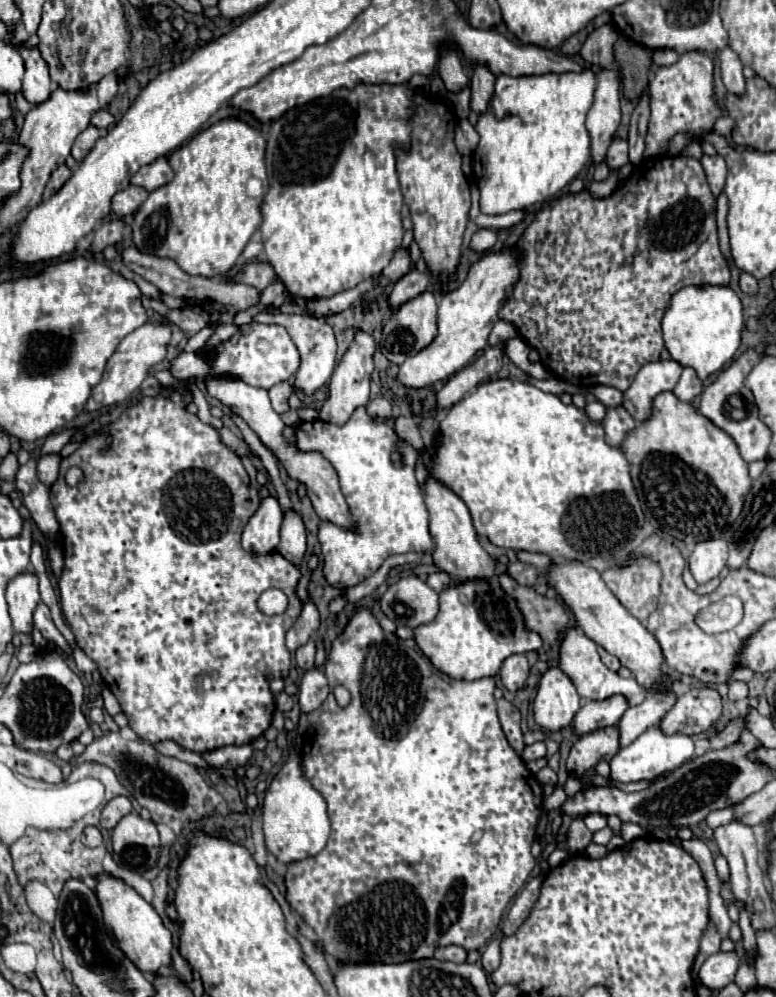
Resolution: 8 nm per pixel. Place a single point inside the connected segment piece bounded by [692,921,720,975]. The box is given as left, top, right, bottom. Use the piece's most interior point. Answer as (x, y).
(710, 944)

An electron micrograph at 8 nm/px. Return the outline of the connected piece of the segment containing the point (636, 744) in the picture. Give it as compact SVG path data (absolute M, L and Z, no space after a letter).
M652 725L638 739L634 739L628 747L622 747L620 753L610 761L610 767L612 767L610 779L620 781L620 783L656 779L656 777L660 777L664 773L670 773L670 771L678 769L684 761L690 761L692 755L694 755L692 737L688 737L684 733L666 735L666 733L662 733L660 725Z

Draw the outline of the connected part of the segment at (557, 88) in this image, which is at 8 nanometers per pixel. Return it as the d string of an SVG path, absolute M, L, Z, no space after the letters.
M592 69L580 73L546 73L528 77L498 75L494 95L490 99L488 113L476 123L480 143L474 153L478 189L480 189L480 209L486 215L502 215L512 209L526 209L542 203L562 191L586 165L590 159L590 133L584 125L588 109L594 103L596 75Z

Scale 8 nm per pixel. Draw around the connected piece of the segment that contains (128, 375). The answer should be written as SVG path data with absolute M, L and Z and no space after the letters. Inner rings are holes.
M152 321L144 323L142 327L134 329L130 335L126 335L120 341L118 349L114 351L114 355L110 357L106 371L102 375L102 381L92 389L92 395L90 395L84 411L96 411L96 409L126 401L140 387L140 383L144 381L148 371L166 357L166 347L168 347L170 339L172 339L170 323L152 323Z

